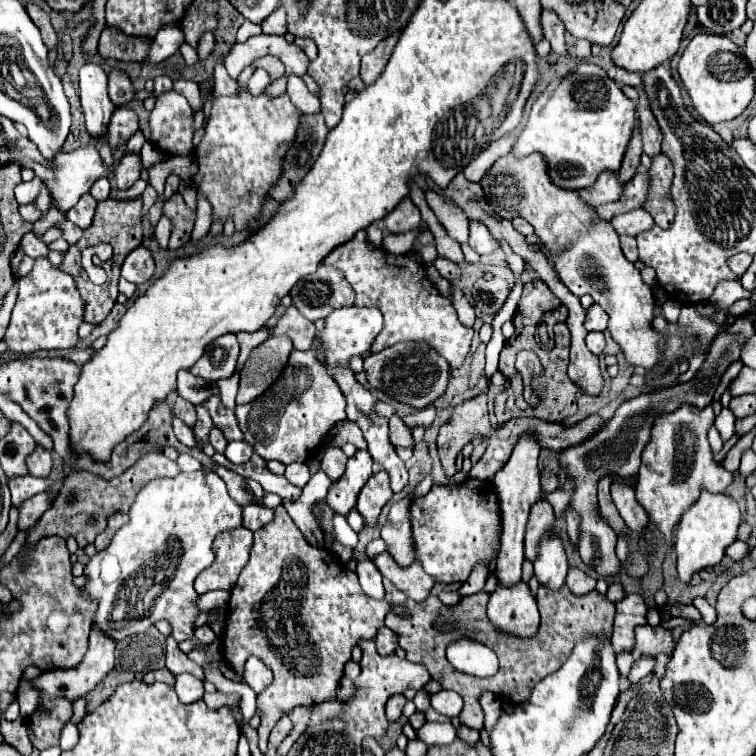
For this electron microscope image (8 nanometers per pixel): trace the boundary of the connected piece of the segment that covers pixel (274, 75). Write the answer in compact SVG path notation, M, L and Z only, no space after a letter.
M263 56L263 58L259 58L259 60L255 60L253 64L251 64L253 68L263 68L263 70L267 70L267 74L269 74L269 78L271 80L277 80L279 76L283 76L283 64L279 62L279 58L271 58L271 56Z

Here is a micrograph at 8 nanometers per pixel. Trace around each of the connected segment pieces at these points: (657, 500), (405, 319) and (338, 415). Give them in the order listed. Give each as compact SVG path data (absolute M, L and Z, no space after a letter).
M683 402L669 414L659 414L651 428L651 440L643 448L641 468L637 474L637 500L647 510L653 524L667 540L667 548L673 548L671 538L675 534L679 518L693 506L703 490L703 482L711 482L711 492L723 492L733 476L723 466L715 464L707 432L713 426L715 414L711 406L697 408Z
M359 230L349 242L337 246L323 264L333 264L343 270L347 282L357 292L357 306L375 306L383 312L385 326L373 342L371 352L379 352L401 340L413 340L433 346L453 368L463 364L473 340L473 328L465 328L459 322L453 304L431 286L425 276L425 266L415 262L411 254L395 256L385 250L371 248L365 242L365 232Z
M293 350L281 376L259 398L237 406L235 414L245 440L265 460L279 460L283 464L305 462L319 448L321 438L345 416L345 396L337 382L317 362L313 350Z

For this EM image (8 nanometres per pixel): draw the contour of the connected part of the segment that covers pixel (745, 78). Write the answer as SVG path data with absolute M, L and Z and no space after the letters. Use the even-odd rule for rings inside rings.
M697 34L689 46L683 50L679 60L681 80L691 96L697 114L707 122L723 122L741 116L755 94L755 72L747 62L745 54L727 36L717 34ZM729 78L729 80L727 80Z

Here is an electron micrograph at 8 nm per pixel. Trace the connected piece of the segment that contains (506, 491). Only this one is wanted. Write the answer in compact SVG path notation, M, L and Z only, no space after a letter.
M523 432L513 448L513 454L509 462L495 474L493 486L495 494L501 504L501 514L503 514L503 534L501 534L501 550L495 562L495 576L499 586L515 586L521 580L521 566L523 566L523 538L525 538L525 524L529 516L529 508L537 500L547 500L554 510L556 517L560 517L570 503L574 493L574 481L566 479L564 484L551 493L541 492L539 484L539 468L537 468L537 458L539 458L539 442L535 432Z

